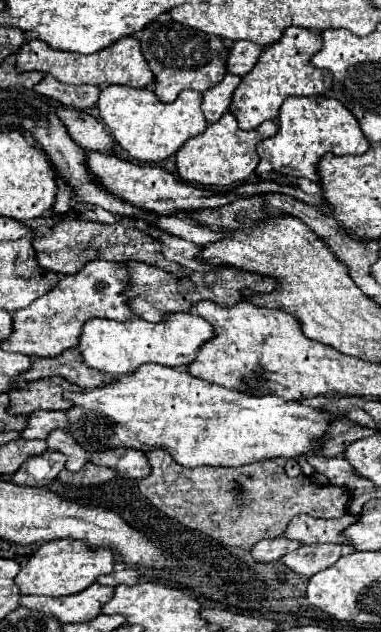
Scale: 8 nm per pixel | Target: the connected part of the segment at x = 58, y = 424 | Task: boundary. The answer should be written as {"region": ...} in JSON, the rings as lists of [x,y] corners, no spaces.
{"region":[[[35,411],[29,415],[27,427],[21,433],[23,439],[47,439],[47,435],[55,429],[67,429],[67,413],[65,411]]]}

